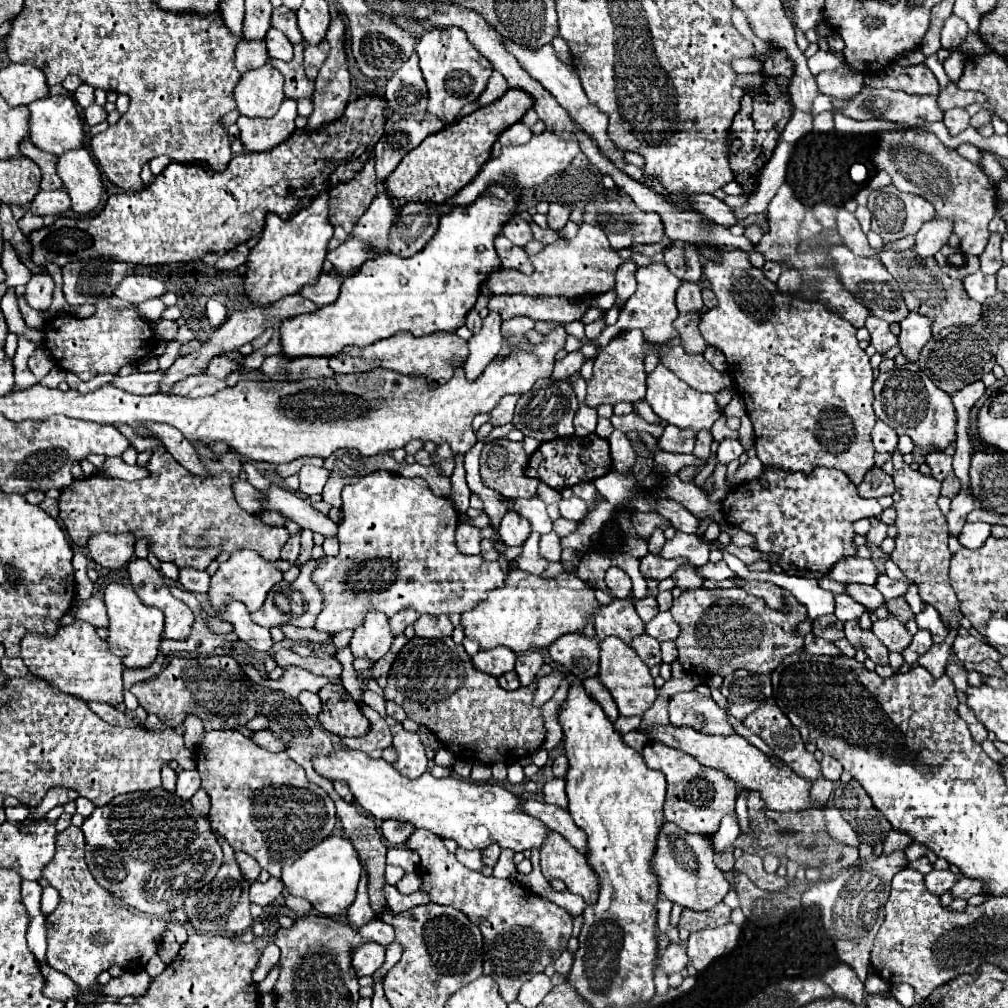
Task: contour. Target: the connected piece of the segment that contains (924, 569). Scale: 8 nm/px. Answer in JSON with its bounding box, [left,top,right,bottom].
[892,448,960,678]

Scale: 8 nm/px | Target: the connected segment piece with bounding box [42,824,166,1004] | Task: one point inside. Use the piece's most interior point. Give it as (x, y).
(87, 934)

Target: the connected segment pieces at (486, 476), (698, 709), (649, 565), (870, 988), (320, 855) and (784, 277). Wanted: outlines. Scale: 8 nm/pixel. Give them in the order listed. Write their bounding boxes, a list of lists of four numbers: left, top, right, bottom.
[[480,440,536,500],[668,690,736,734],[640,554,688,580],[864,974,888,994],[282,836,362,916],[776,270,800,292]]

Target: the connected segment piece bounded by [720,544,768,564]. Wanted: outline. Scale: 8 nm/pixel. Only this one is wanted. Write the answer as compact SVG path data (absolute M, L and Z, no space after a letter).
M734 544L722 546L720 550L734 554L736 558L740 558L740 560L742 560L742 562L746 562L746 564L752 564L752 562L756 562L756 560L768 560L768 558L760 556L760 554L758 554L756 550L752 550L752 548L738 548L738 546L734 546Z

